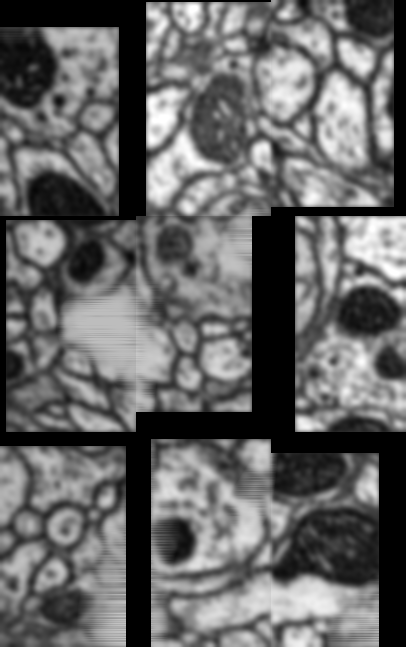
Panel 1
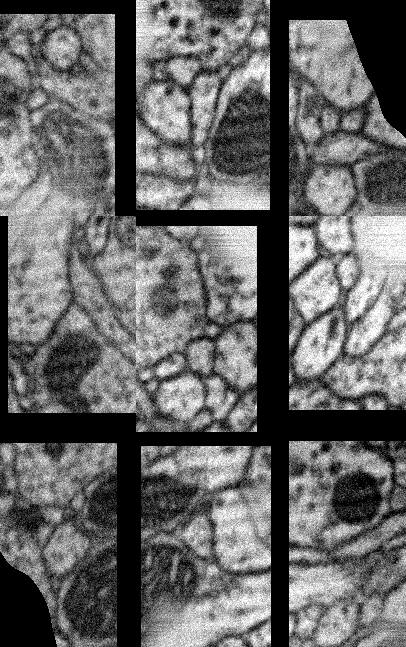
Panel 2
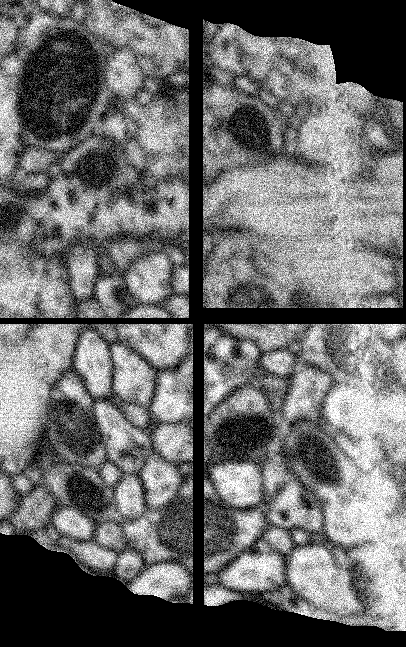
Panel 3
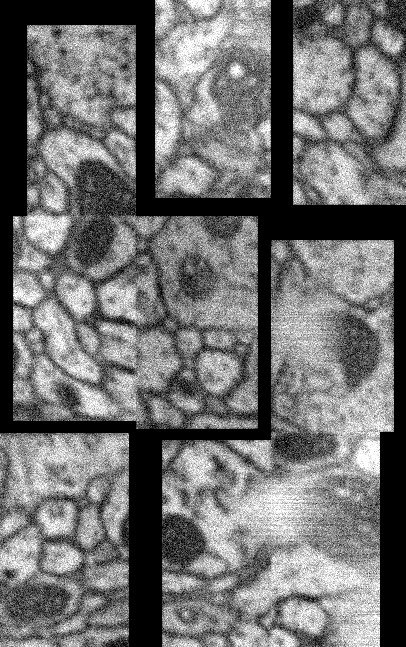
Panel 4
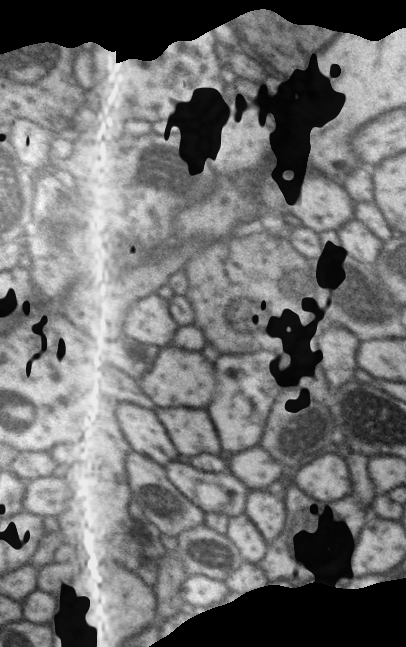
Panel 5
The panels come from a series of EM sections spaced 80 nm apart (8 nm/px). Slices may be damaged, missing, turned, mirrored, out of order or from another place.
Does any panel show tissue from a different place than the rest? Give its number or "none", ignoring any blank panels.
none

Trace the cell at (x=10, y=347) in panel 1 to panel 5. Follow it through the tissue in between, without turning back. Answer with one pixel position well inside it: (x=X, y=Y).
(x=202, y=551)

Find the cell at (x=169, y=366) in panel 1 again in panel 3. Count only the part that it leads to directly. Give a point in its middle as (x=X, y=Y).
(x=158, y=329)

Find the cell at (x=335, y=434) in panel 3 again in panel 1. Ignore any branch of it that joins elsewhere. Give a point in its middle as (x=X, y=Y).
(x=85, y=150)

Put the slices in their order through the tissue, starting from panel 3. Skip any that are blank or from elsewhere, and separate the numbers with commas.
3, 5, 4, 2, 1

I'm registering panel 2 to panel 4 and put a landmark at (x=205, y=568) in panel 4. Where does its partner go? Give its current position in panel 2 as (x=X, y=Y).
(x=347, y=533)

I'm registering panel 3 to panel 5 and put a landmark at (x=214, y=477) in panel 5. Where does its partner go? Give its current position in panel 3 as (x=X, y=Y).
(x=131, y=428)

